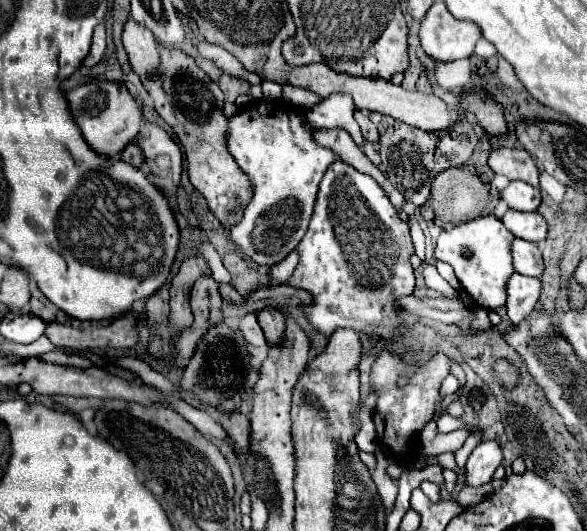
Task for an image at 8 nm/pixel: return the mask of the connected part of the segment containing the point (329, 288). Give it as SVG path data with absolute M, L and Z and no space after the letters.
M342 160L332 162L324 178L320 180L310 228L296 250L300 254L300 262L288 284L312 292L314 304L304 306L304 314L316 330L330 336L336 328L358 328L358 324L384 324L384 340L388 340L388 344L392 344L390 340L394 336L404 332L398 326L400 316L396 298L414 292L414 270L410 266L414 244L410 240L408 226L400 220L386 192L372 176L358 172Z

